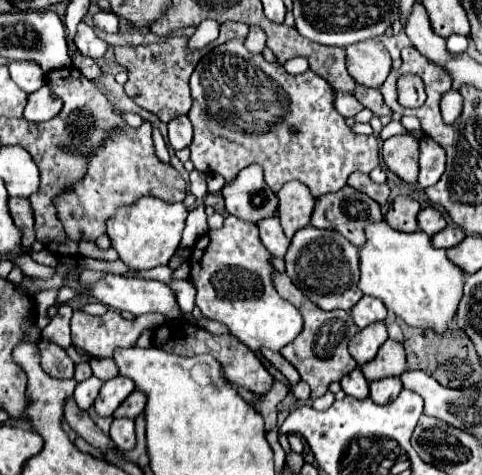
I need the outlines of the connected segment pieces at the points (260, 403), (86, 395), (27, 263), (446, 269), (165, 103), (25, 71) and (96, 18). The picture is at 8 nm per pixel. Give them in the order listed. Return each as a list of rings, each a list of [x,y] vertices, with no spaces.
[[[275,380],[267,394],[263,394],[263,396],[259,396],[259,400],[251,402],[255,412],[259,412],[265,420],[265,432],[275,428],[275,424],[277,424],[277,404],[287,396],[287,392],[289,392],[289,386]]]
[[[94,375],[83,382],[79,382],[75,392],[73,392],[73,398],[75,398],[77,406],[81,410],[89,410],[93,406],[93,402],[95,402],[102,385],[103,382]]]
[[[29,254],[20,256],[12,262],[19,266],[26,276],[35,276],[43,279],[50,278],[55,273],[55,267],[48,267],[36,263]]]
[[[385,220],[367,224],[365,238],[365,244],[359,248],[359,290],[383,300],[387,310],[405,320],[409,326],[445,332],[449,322],[455,318],[465,282],[465,274],[447,260],[445,250],[433,248],[427,234],[397,232],[387,226]]]
[[[223,22],[223,32],[219,38],[201,48],[201,50],[191,50],[185,46],[185,36],[171,36],[155,44],[141,44],[141,46],[115,46],[115,60],[121,64],[129,80],[125,82],[125,94],[143,110],[155,114],[161,122],[169,122],[181,114],[187,114],[191,108],[191,94],[189,94],[189,76],[195,70],[197,62],[215,46],[233,40],[233,38],[245,38],[249,34],[249,26],[241,22]]]
[[[9,62],[9,72],[17,86],[27,94],[39,90],[45,84],[45,74],[35,62]]]
[[[99,10],[97,14],[93,14],[93,26],[99,30],[107,30],[107,32],[117,32],[119,30],[119,18],[113,12],[103,12]]]

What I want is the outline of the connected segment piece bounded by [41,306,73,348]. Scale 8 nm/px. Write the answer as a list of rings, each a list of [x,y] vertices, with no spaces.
[[[61,306],[57,316],[51,318],[49,326],[43,328],[41,332],[41,338],[43,340],[51,340],[51,342],[57,342],[59,346],[69,346],[71,340],[67,336],[67,328],[69,328],[69,316],[73,314],[73,308],[71,306]]]

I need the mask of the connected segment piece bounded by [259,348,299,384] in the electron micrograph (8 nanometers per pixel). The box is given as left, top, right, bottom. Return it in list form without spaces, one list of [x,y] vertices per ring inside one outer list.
[[[261,348],[259,350],[287,380],[289,380],[289,384],[297,384],[299,382],[299,374],[297,374],[297,370],[279,354],[279,352],[273,352],[273,350],[269,350],[269,348]]]

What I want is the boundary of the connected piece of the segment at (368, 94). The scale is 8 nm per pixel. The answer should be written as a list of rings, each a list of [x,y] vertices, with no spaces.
[[[357,86],[357,88],[355,88],[355,98],[357,98],[365,108],[369,108],[375,116],[393,114],[393,112],[391,112],[391,108],[383,102],[383,96],[379,94],[379,90],[365,88],[365,86]]]

